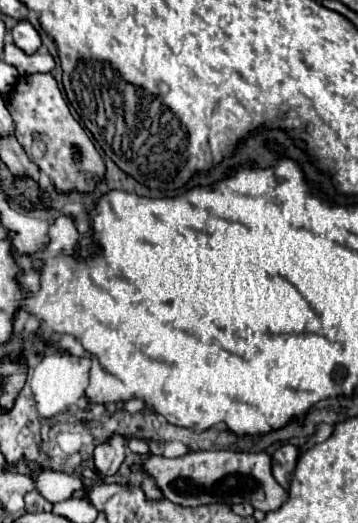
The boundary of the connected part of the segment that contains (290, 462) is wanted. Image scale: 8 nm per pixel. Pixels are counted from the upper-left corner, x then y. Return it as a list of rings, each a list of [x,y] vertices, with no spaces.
[[[284,445],[280,447],[274,455],[272,455],[272,473],[274,479],[284,485],[284,489],[290,489],[290,479],[296,471],[296,463],[298,463],[298,449],[294,445]]]

